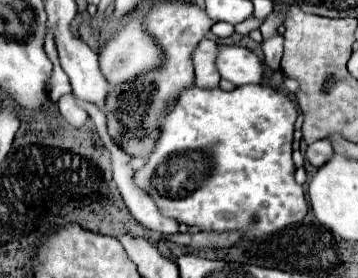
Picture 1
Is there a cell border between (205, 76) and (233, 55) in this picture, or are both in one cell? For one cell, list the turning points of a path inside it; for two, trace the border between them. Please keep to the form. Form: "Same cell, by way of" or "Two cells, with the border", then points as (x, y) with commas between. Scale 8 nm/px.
Two cells, with the border (220, 44), (219, 53), (216, 59), (216, 65), (218, 71), (220, 72), (221, 79)

